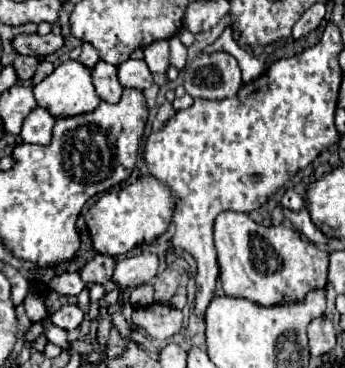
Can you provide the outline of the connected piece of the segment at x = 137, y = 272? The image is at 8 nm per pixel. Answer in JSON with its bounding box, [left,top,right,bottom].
[114,252,158,288]

